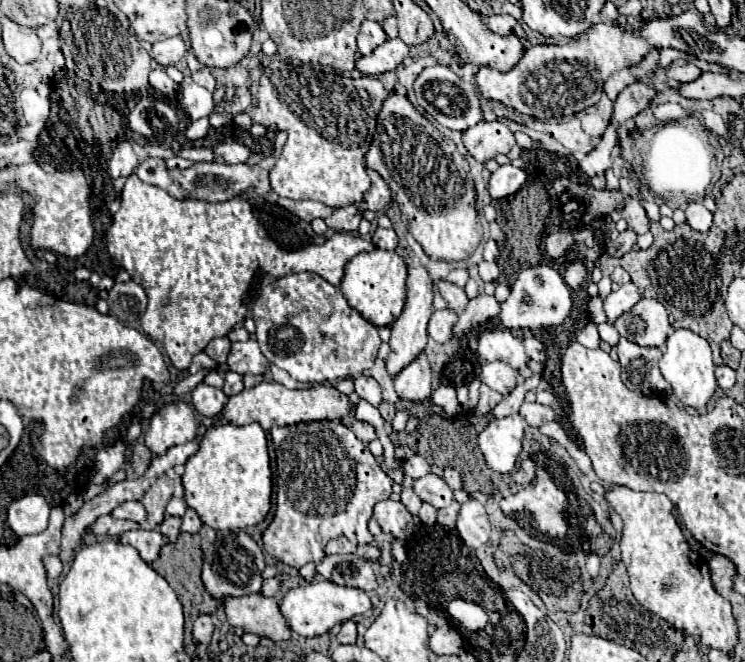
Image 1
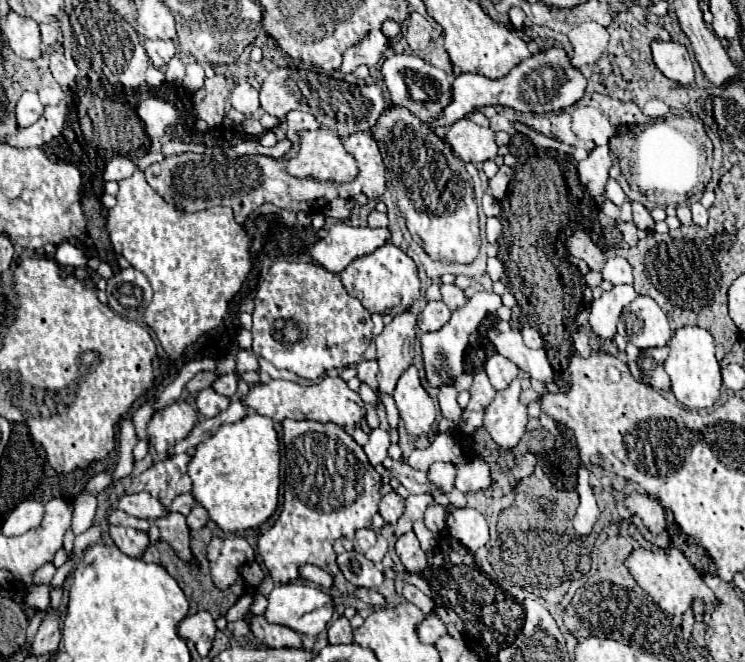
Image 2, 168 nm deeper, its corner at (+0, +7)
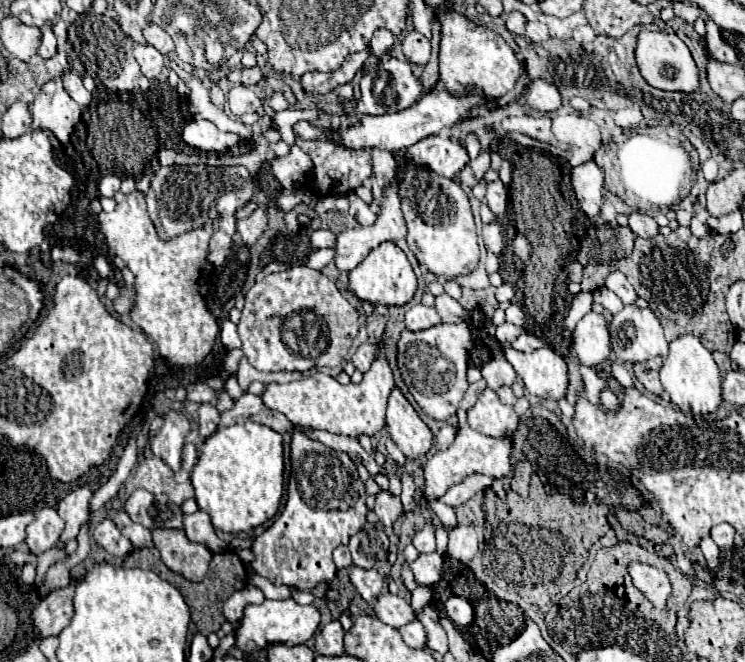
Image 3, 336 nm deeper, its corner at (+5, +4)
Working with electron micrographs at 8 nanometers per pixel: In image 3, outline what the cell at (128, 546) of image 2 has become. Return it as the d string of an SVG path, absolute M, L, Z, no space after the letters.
M112 519L100 521L92 531L92 535L98 541L98 545L104 547L114 557L126 557L132 551L132 543L118 531Z

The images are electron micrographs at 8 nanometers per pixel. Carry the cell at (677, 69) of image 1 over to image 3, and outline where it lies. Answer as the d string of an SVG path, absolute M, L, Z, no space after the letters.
M640 31L636 43L636 65L644 81L662 91L694 93L700 87L700 73L690 55L690 49L676 33L664 31Z

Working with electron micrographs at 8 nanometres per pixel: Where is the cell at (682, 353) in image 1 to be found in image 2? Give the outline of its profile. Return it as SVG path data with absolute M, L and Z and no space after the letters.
M683 326L675 330L669 340L669 358L665 360L665 372L671 378L671 390L675 398L687 408L709 408L721 394L721 366L715 358L713 336L697 326Z

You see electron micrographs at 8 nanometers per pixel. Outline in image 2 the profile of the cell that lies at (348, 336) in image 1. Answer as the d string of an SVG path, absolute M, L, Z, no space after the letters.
M275 262L262 282L258 284L253 310L253 350L257 356L269 360L275 368L285 368L301 378L317 380L335 368L347 368L363 360L369 342L373 340L371 314L363 304L349 296L337 274L327 272L317 264Z

